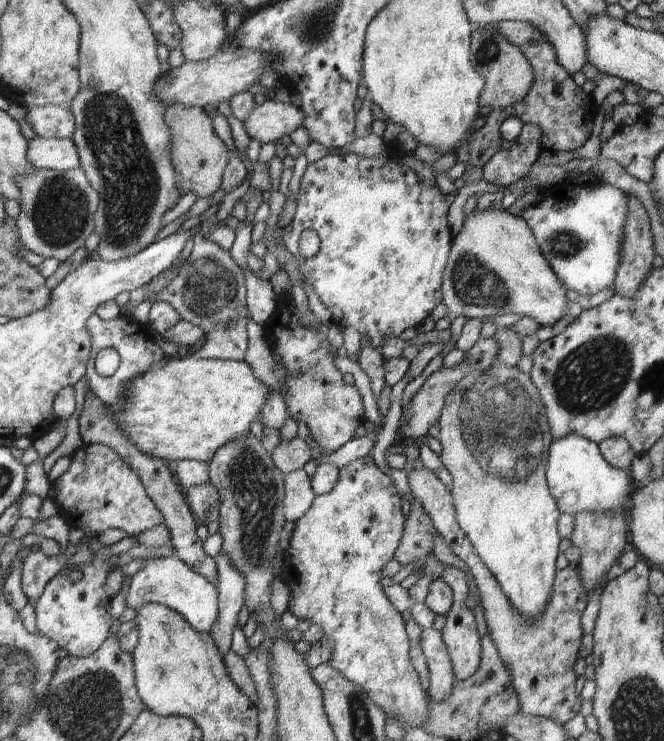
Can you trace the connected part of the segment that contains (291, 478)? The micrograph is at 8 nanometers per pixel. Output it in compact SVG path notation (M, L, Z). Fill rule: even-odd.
M294 470L284 477L282 510L286 521L296 523L312 506L316 495L310 480L304 470Z

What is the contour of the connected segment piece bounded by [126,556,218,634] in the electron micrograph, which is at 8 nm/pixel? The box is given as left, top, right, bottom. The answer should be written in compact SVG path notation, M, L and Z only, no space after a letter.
M172 556L169 558L152 558L148 560L134 576L126 598L128 608L154 603L166 606L180 614L193 630L210 634L214 622L218 622L217 586L210 584L204 576L190 570L184 562Z

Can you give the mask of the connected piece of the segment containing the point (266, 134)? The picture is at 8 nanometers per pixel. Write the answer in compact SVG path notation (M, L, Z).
M267 99L248 114L248 118L244 120L244 130L251 140L274 143L303 126L304 116L306 114L301 107Z

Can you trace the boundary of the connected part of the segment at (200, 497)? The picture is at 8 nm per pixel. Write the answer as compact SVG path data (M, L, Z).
M208 480L200 486L190 486L187 489L185 502L193 514L196 522L201 520L218 520L218 511L221 506L221 497L218 490Z

